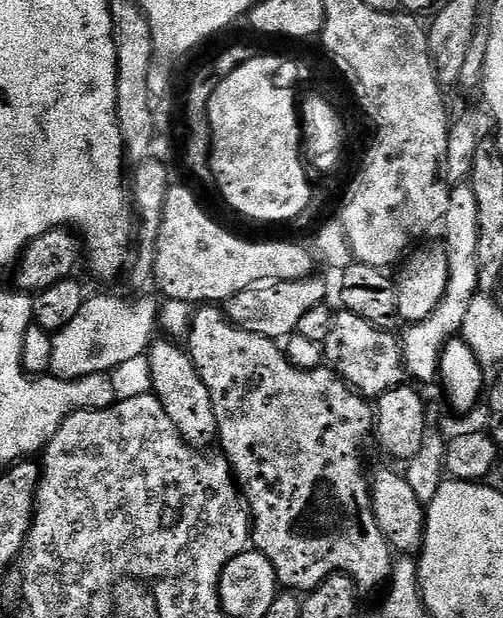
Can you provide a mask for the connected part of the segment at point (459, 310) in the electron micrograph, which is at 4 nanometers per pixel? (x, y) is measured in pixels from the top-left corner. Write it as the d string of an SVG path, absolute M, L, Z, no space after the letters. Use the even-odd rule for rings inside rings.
M471 186L452 188L449 209L441 224L442 231L442 242L445 244L449 265L449 281L443 300L439 302L438 309L430 318L422 319L420 323L411 323L408 331L401 335L405 371L410 378L412 375L416 379L416 384L431 383L434 379L436 382L440 378L439 363L445 345L462 332L469 301L473 301L473 297L480 294L477 245L481 242L481 212L477 207L477 193L473 193Z

